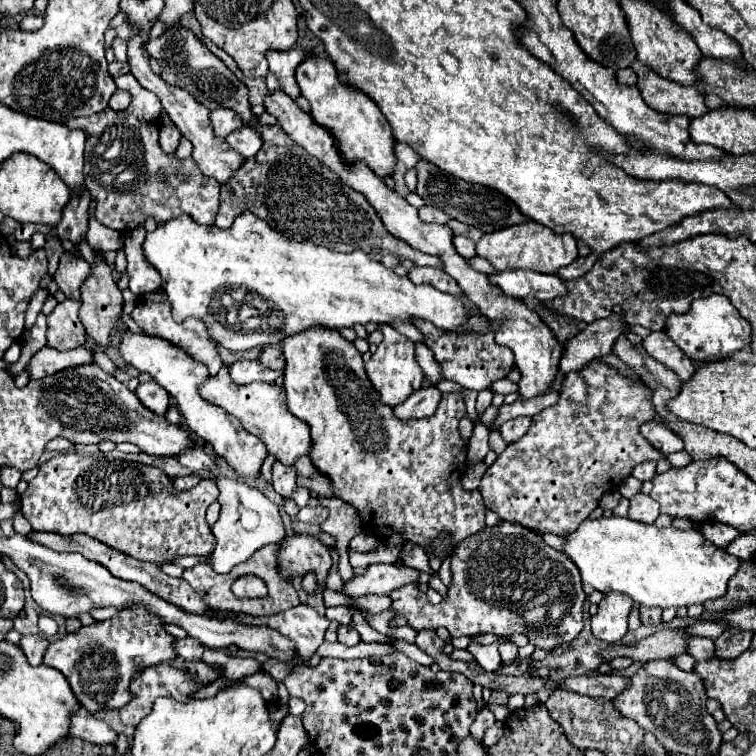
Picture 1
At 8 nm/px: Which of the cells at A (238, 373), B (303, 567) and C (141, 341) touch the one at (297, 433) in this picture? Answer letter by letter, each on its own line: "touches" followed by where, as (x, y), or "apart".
A: touches (252, 381)
B: apart
C: touches (231, 415)

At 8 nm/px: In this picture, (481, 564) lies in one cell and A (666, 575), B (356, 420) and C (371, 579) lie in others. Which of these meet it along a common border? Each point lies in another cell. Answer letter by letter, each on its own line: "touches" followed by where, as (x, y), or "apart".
A: touches (576, 567)
B: touches (465, 539)
C: touches (402, 586)

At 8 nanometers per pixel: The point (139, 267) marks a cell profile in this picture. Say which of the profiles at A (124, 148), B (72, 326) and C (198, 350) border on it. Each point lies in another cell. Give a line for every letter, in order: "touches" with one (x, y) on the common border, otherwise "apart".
A: touches (134, 229)
B: apart
C: touches (149, 291)

